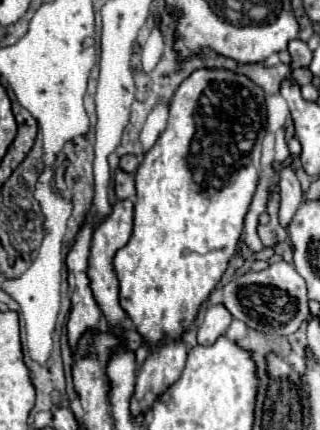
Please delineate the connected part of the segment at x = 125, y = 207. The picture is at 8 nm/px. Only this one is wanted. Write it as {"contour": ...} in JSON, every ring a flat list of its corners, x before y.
{"contour":[[129,199,115,201,111,205,109,215,105,215,93,231,93,245,91,245,91,257,89,257,89,279,91,279,93,295,109,323,109,327,121,327,123,317,125,317,125,311,119,305,119,281,115,277,111,261,113,261,113,255,117,253,117,249,125,247,125,243,131,237,131,231,133,231,133,203]]}

